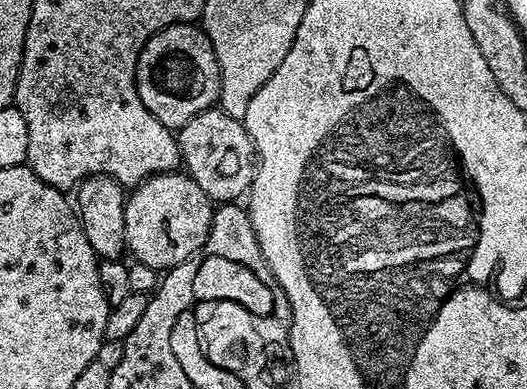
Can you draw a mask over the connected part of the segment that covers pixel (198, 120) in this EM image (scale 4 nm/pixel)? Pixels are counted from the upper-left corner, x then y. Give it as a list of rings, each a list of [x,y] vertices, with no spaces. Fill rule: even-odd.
[[[209,109],[190,117],[175,132],[183,170],[217,204],[230,203],[247,196],[258,166],[256,147],[241,120],[219,109]]]

